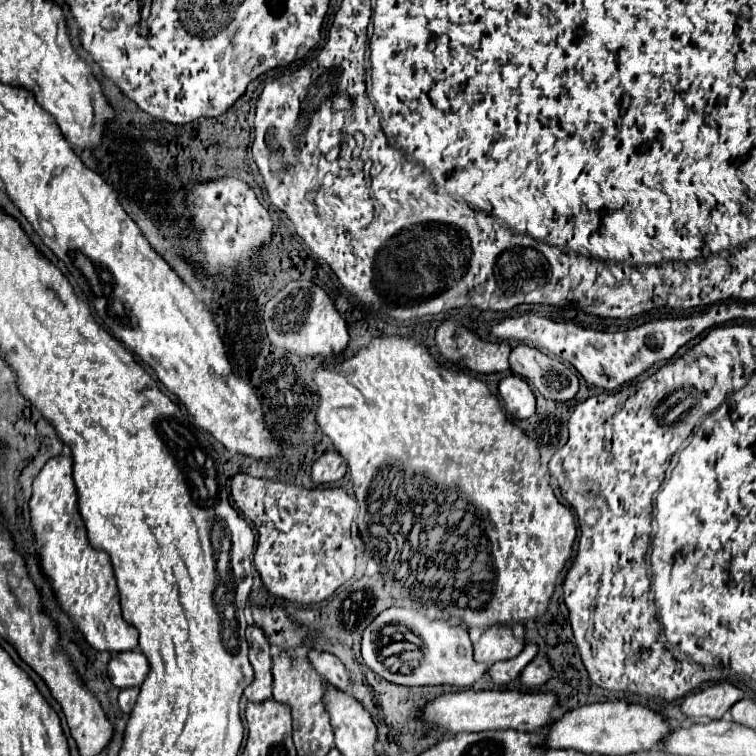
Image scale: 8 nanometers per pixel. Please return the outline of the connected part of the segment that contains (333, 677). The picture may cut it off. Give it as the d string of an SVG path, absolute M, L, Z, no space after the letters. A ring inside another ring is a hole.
M308 651L308 661L314 665L314 669L334 687L338 689L346 689L348 687L348 673L346 667L342 665L342 661L326 651Z

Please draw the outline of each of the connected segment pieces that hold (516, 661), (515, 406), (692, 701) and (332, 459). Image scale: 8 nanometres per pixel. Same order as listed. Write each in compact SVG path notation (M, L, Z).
M526 645L524 649L522 649L522 653L518 655L518 657L514 657L514 659L510 659L510 661L500 661L500 663L494 663L490 669L488 669L488 675L490 675L490 679L496 683L496 685L506 685L506 683L510 683L510 681L514 681L520 673L522 673L522 669L536 657L536 645Z
M508 375L498 385L504 409L516 419L528 419L536 411L536 397L528 383L516 375Z
M716 683L716 685L710 685L706 689L686 695L680 709L686 717L720 719L742 697L744 693L738 687L730 683Z
M328 451L312 465L310 479L314 485L336 483L344 477L344 473L346 473L346 461L336 451Z

